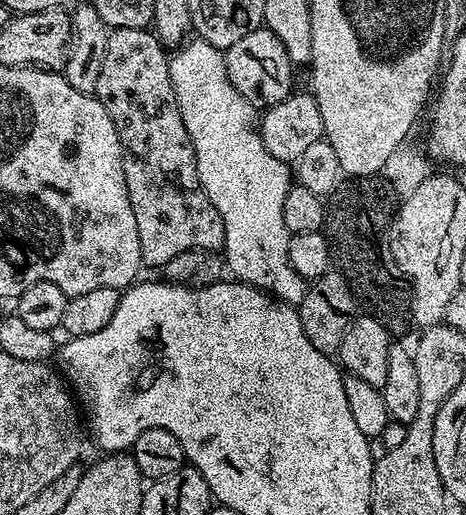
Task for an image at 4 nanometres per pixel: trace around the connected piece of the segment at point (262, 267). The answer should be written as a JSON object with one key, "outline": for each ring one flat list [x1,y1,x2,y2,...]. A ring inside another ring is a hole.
{"outline":[[199,37,177,46,170,55,170,81,194,145,199,186,210,197,224,222,223,256,233,280,299,305,306,280,290,265,286,221,282,221,284,189,294,183,290,167,272,157,253,121,254,108,234,89,226,73,224,51]]}

